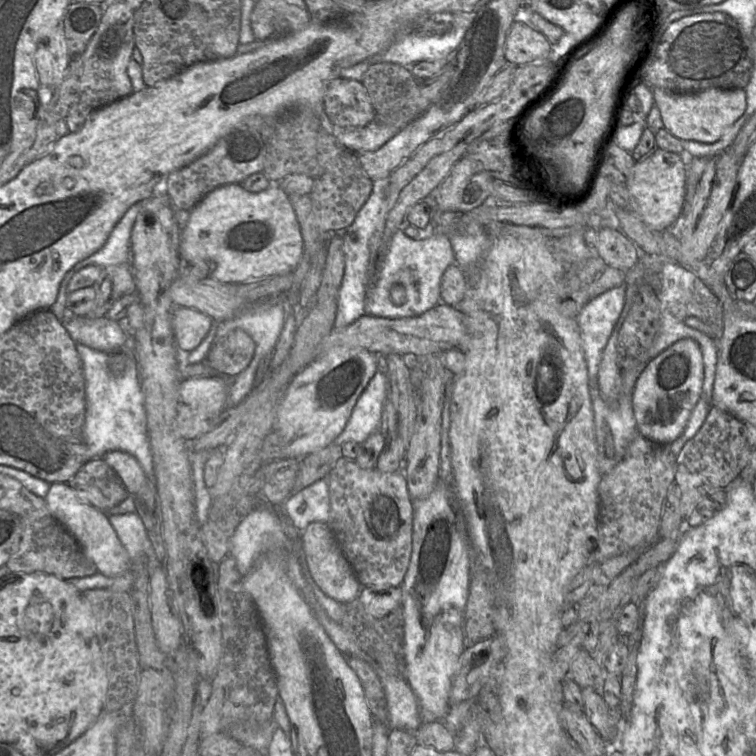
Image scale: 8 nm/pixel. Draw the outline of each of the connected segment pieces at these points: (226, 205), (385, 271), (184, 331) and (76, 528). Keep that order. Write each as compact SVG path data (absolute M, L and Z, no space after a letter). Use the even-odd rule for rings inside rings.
M227 184L220 186L209 192L202 198L190 211L189 220L186 226L180 231L180 255L191 259L205 259L209 261L210 278L229 284L249 284L266 279L268 277L278 276L293 272L299 264L304 254L304 241L301 227L298 222L294 208L290 202L289 196L282 190L279 184L270 184L269 187L261 192L253 193L245 190L241 184Z
M399 229L377 259L377 271L367 290L365 314L388 319L422 315L441 303L441 278L454 263L448 235L435 233L425 239L414 240Z
M174 307L171 325L178 350L190 353L197 348L208 334L212 323L213 319L200 311Z
M68 482L52 483L45 498L45 503L53 516L76 539L85 557L96 566L98 573L112 578L132 567L126 549L120 543L109 522L109 516L81 500Z

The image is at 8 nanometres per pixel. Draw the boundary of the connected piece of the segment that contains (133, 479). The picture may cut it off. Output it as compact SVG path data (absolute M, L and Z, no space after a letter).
M110 451L101 459L114 469L129 495L136 495L143 487L147 475L131 454L123 451Z

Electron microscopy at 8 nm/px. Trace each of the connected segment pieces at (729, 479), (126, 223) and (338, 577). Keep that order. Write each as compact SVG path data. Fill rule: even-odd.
M712 405L710 407L707 418L705 419L703 425L701 426L699 431L696 433L696 435L693 438L691 438L689 441L687 441L687 443L684 445L684 447L681 449L681 451L677 455L677 459L676 459L677 469L675 474L675 484L679 487L681 492L680 511L681 511L681 515L685 518L685 524L686 524L686 518L695 508L696 504L703 497L709 496L710 490L727 488L734 480L736 480L739 477L740 473L743 471L743 469L747 466L749 462L750 454L751 454L751 449L747 439L747 430L745 427L745 423L737 419L736 417L732 416L728 412L723 411L719 409L718 407Z
M139 204L131 206L115 225L106 243L94 254L74 265L67 273L78 271L87 265L97 265L104 270L112 266L130 263L131 233L139 212Z
M312 522L301 536L303 557L315 584L329 597L347 604L358 597L362 585L344 556L334 533L328 524Z

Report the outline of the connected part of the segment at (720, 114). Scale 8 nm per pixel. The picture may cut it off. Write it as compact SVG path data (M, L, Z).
M652 88L664 128L680 140L712 144L720 139L725 130L733 125L746 110L744 89L708 89L697 93L674 94L661 88Z

